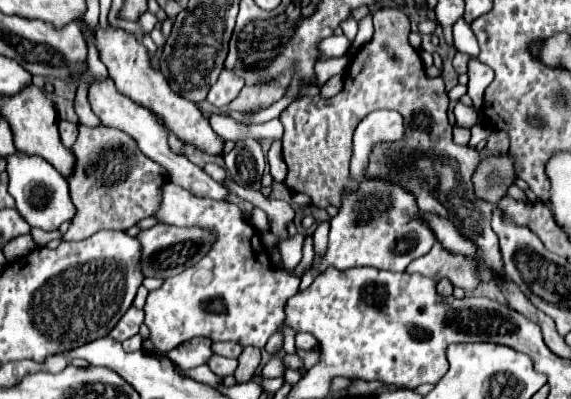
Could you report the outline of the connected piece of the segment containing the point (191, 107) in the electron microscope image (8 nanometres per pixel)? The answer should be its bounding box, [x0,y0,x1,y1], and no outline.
[95,28,225,156]

